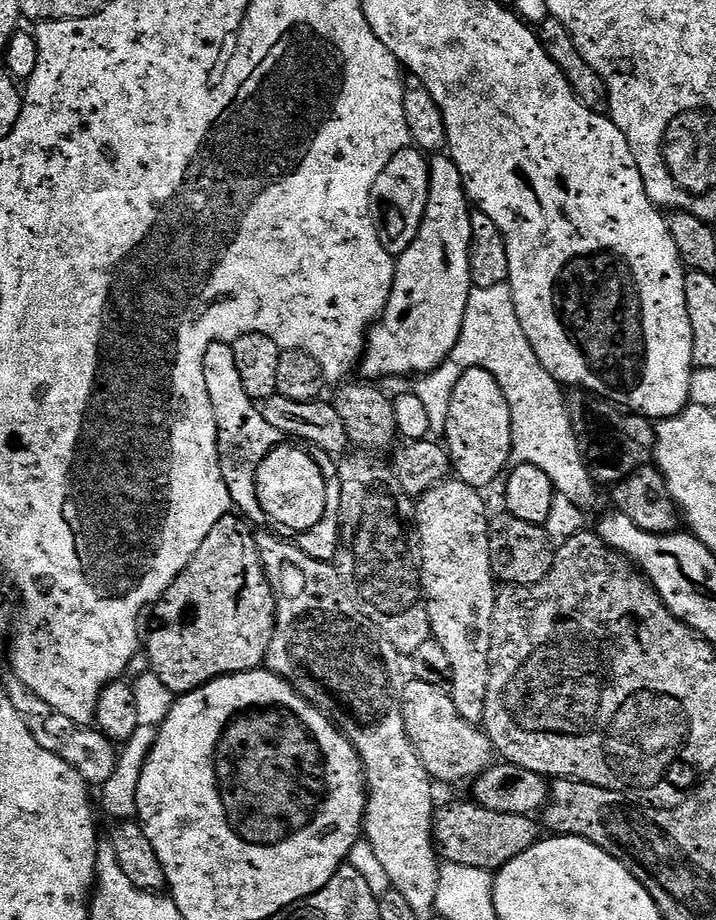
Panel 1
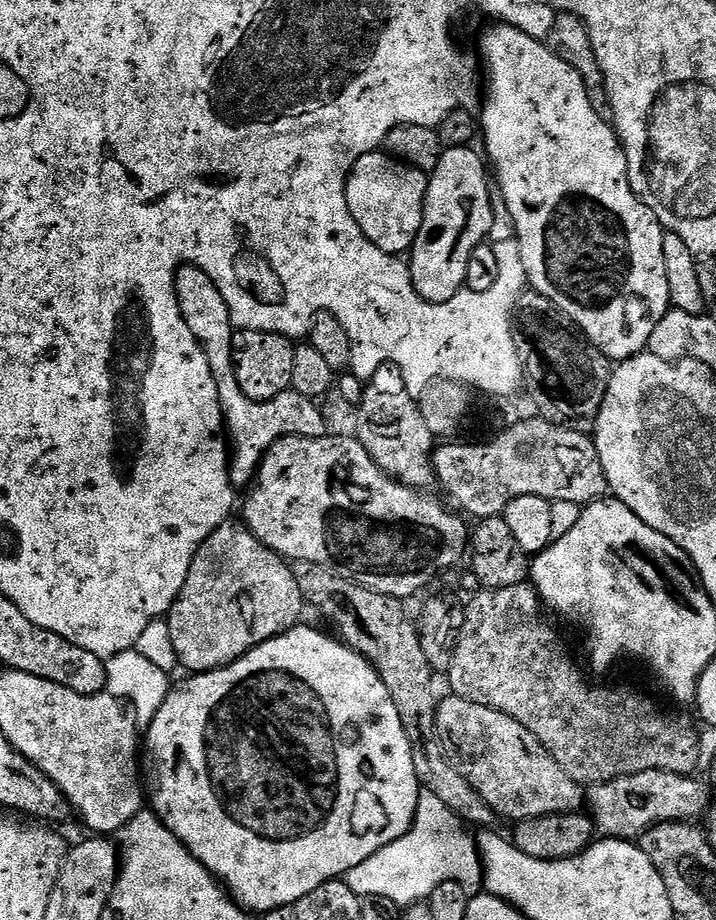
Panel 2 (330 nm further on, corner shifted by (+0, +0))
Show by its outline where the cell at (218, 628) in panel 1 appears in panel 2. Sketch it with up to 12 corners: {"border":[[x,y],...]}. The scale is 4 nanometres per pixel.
{"border":[[243,523],[194,554],[177,665],[224,668],[301,623],[289,561]]}

